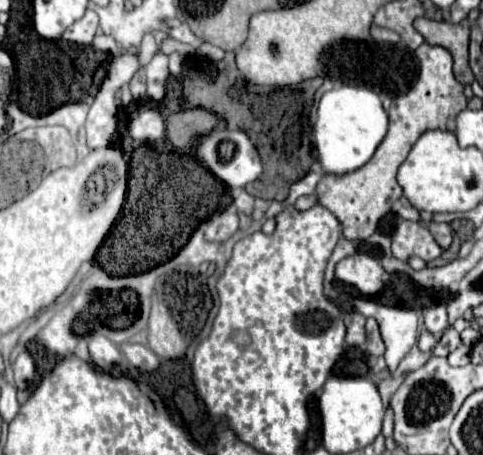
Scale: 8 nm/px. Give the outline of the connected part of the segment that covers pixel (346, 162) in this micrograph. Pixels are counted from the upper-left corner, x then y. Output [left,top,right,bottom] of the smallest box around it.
[314,85,388,175]

